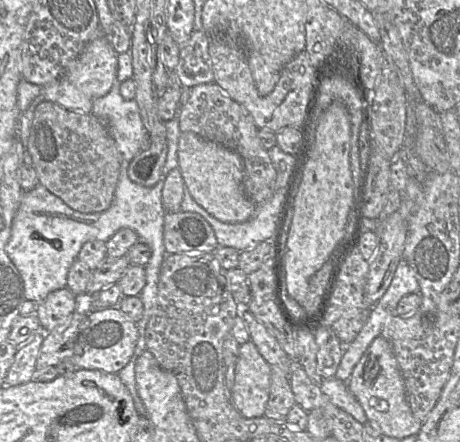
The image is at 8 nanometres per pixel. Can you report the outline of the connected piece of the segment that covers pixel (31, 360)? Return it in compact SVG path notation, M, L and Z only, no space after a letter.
M36 333L29 342L17 348L13 363L7 372L3 386L16 386L33 379L44 333Z

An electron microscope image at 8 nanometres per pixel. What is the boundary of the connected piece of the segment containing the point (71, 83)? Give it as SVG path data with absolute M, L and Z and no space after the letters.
M104 35L95 38L57 80L40 86L44 97L66 109L91 113L93 101L109 93L117 81L118 55Z

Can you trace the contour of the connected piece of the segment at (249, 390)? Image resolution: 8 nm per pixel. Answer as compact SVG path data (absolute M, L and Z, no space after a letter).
M253 342L239 347L235 381L231 389L235 408L246 418L265 415L271 384L271 365L259 353Z

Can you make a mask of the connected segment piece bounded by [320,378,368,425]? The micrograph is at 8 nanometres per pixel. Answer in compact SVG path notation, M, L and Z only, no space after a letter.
M336 378L324 379L320 388L330 403L350 414L361 424L368 422L363 407L349 391L345 381Z

